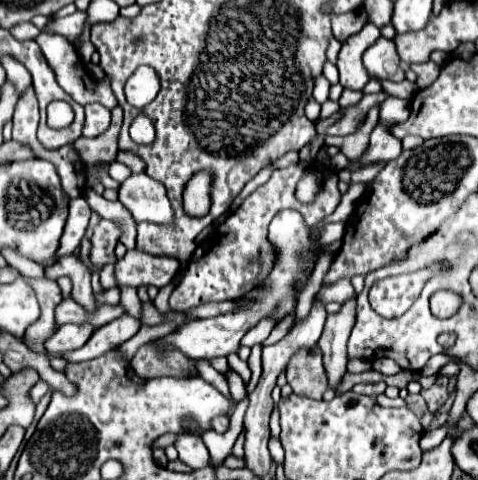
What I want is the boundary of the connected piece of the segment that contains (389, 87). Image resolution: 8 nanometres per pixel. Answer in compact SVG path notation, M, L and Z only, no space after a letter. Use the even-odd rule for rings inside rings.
M381 80L381 84L383 84L385 92L389 92L391 96L397 96L397 98L403 98L403 100L411 100L413 94L417 92L417 84L413 84L409 80L403 80L399 84L397 82L385 82L385 80Z

